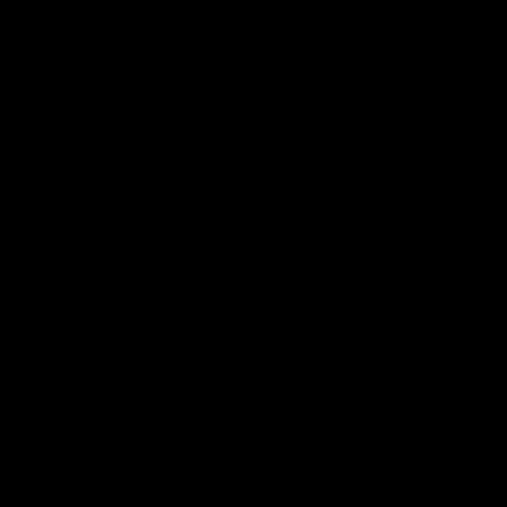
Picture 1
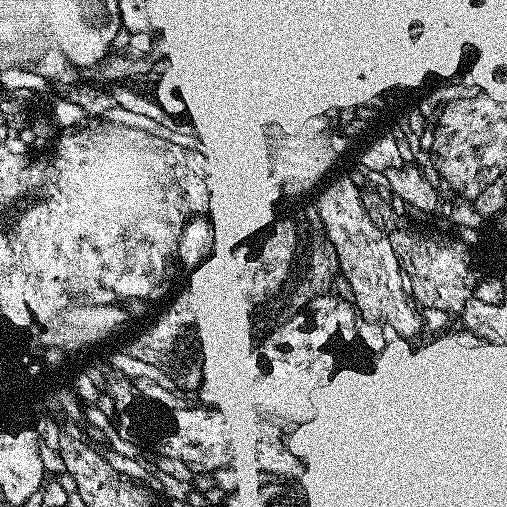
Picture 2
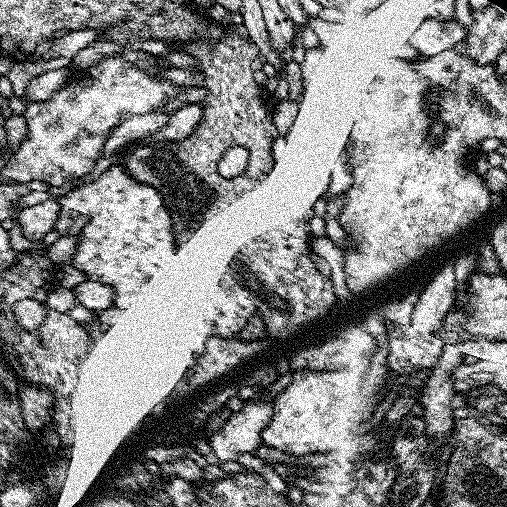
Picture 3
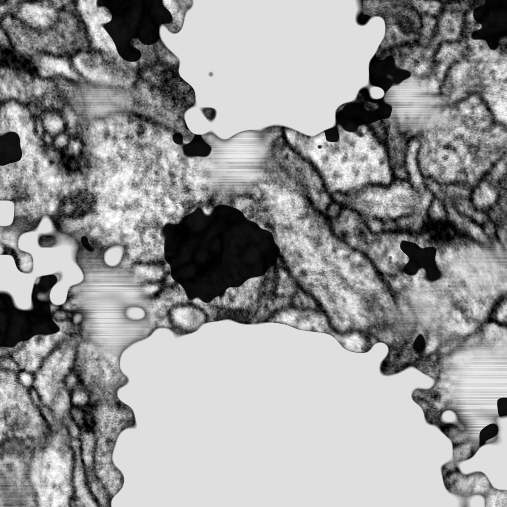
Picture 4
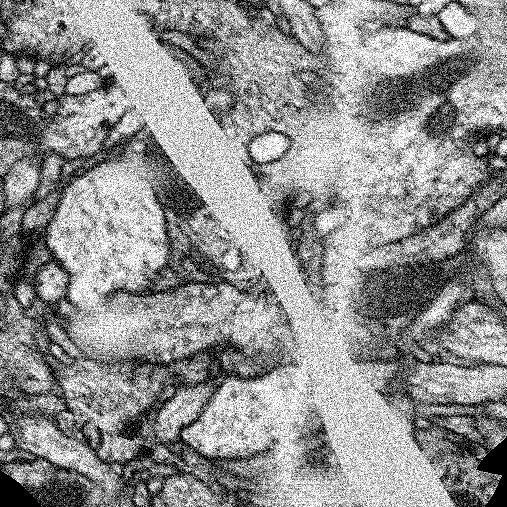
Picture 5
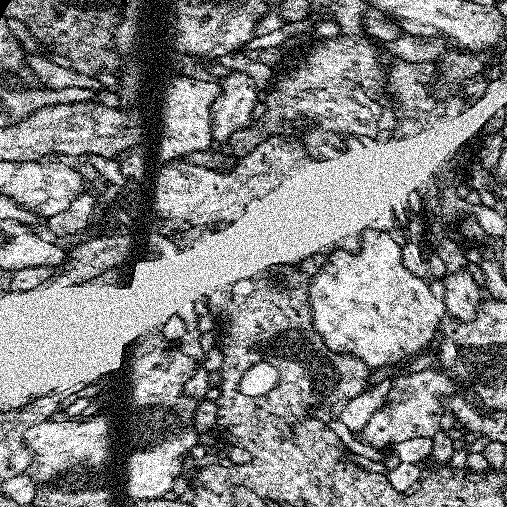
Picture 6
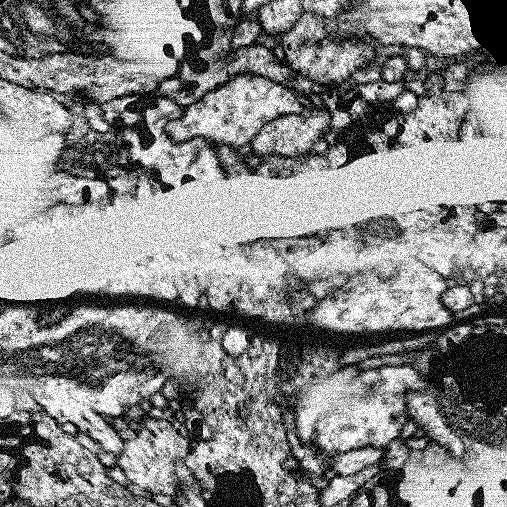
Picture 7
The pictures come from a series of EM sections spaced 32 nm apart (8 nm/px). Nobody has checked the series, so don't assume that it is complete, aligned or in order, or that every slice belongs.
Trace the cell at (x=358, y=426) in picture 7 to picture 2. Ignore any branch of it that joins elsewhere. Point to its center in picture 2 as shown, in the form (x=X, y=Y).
(x=202, y=435)

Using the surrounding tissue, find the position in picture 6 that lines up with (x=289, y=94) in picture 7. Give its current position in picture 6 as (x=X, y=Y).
(x=199, y=81)

